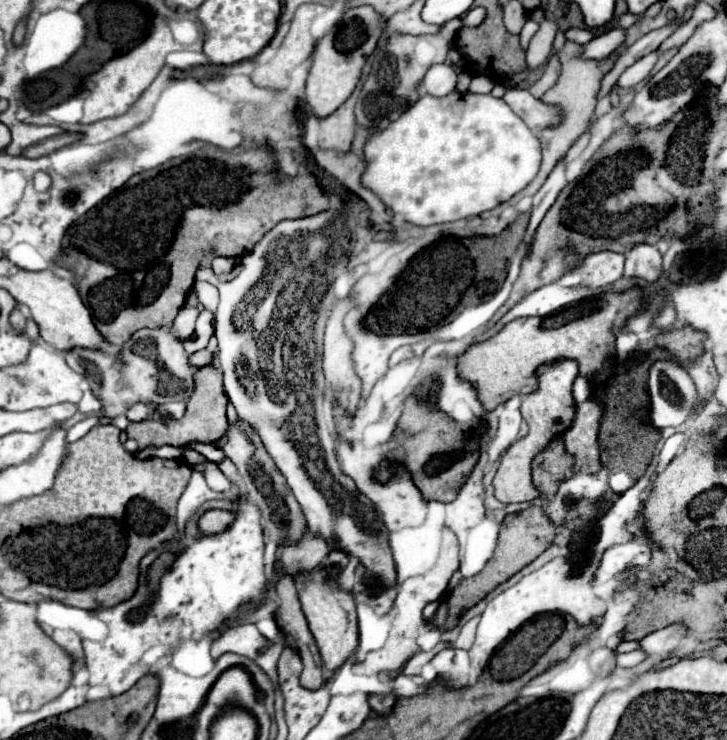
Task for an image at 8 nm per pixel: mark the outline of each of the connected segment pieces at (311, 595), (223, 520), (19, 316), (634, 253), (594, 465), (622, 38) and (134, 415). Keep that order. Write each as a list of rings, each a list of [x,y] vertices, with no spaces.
[[[321,567],[309,575],[299,577],[297,591],[299,591],[301,605],[303,605],[303,613],[309,621],[309,629],[311,629],[311,633],[317,641],[319,653],[325,661],[325,669],[335,671],[353,655],[353,651],[357,647],[357,613],[355,613],[353,595],[341,591],[337,587],[337,583],[333,579],[329,579],[327,571],[323,571]]]
[[[209,509],[199,517],[197,527],[199,527],[201,535],[217,535],[217,531],[225,531],[225,527],[229,527],[229,523],[233,523],[233,511]]]
[[[17,305],[17,307],[11,311],[11,315],[9,315],[9,323],[11,323],[11,327],[15,329],[15,333],[23,333],[23,331],[25,331],[27,319],[29,319],[29,313],[27,313],[27,309],[21,307],[21,305]]]
[[[635,245],[631,251],[625,253],[625,257],[625,277],[655,283],[663,275],[661,253],[651,245]]]
[[[585,401],[577,405],[575,419],[571,427],[563,433],[565,447],[571,455],[575,455],[577,465],[575,471],[581,469],[581,463],[587,461],[591,471],[599,471],[599,445],[597,445],[597,431],[599,431],[599,417],[603,413],[601,403]]]
[[[611,27],[605,33],[593,37],[589,43],[583,45],[581,59],[595,59],[595,61],[607,59],[611,53],[615,53],[625,43],[627,43],[627,29]]]
[[[137,405],[137,407],[131,407],[129,411],[127,411],[127,419],[129,421],[143,421],[143,419],[147,419],[151,413],[153,413],[153,405]]]

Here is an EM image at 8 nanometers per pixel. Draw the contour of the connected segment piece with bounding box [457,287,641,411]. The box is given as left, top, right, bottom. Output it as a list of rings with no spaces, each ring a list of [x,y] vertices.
[[[633,287],[625,293],[605,293],[579,299],[575,305],[549,317],[515,319],[507,323],[497,335],[487,341],[471,345],[457,359],[457,375],[473,385],[477,399],[485,411],[495,409],[513,395],[531,393],[537,389],[535,369],[543,363],[557,359],[575,359],[583,377],[593,375],[601,365],[615,357],[615,333],[623,327],[625,319],[633,315],[641,305],[641,289]]]

